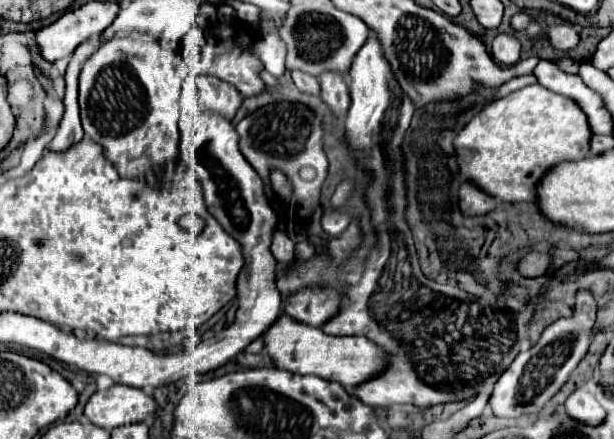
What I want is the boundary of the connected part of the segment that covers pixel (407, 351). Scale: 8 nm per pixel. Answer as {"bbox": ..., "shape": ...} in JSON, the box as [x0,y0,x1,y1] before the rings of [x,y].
{"bbox":[322,33,536,407],"shape":[[[372,33],[372,39],[356,53],[350,65],[350,97],[352,105],[346,117],[346,137],[350,147],[360,157],[362,165],[372,171],[374,183],[368,189],[368,201],[374,211],[374,227],[378,231],[378,243],[374,245],[368,265],[364,269],[364,277],[358,285],[348,287],[346,297],[352,299],[350,307],[344,307],[334,319],[330,319],[322,331],[326,335],[366,335],[368,339],[382,345],[392,355],[392,365],[378,375],[352,389],[352,393],[372,405],[372,407],[390,407],[394,403],[412,403],[416,407],[434,407],[456,401],[470,401],[478,387],[490,377],[500,375],[512,363],[512,347],[520,333],[520,339],[528,337],[528,325],[534,317],[536,305],[524,303],[522,309],[510,309],[508,305],[488,303],[480,297],[474,297],[460,287],[454,285],[434,285],[418,265],[418,255],[414,249],[412,233],[406,225],[404,217],[404,171],[402,171],[402,139],[406,129],[410,127],[410,119],[414,115],[414,103],[402,89],[398,87],[398,79],[394,79],[394,71],[390,71],[390,63],[382,55],[380,39]]]}

